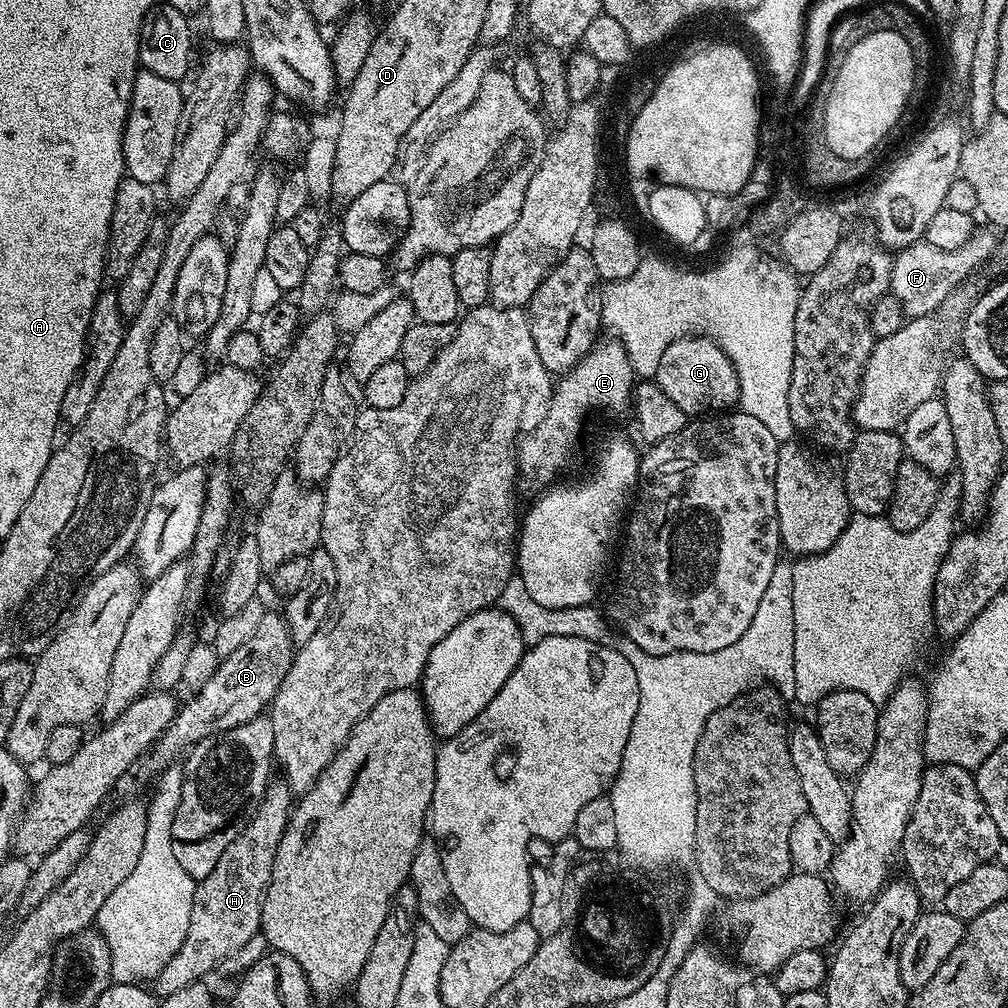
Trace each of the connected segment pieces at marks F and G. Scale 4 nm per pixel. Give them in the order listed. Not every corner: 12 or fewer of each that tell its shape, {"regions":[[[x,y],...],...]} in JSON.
{"regions":[[[980,226],[958,250],[917,242],[892,264],[908,318],[931,316],[993,257]],[[693,334],[662,354],[654,379],[689,416],[740,397],[733,364]]]}

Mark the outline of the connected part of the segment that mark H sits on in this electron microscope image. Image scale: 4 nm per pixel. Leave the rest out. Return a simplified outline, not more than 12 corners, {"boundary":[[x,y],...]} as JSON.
{"boundary":[[269,783],[197,883],[186,938],[154,981],[203,981],[257,939],[294,807]]}

